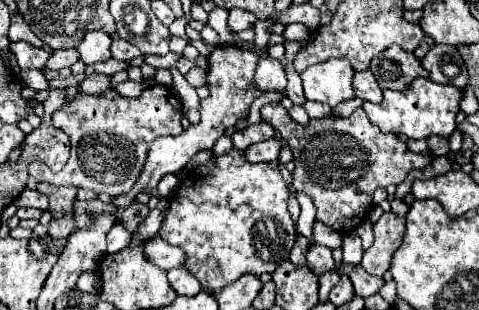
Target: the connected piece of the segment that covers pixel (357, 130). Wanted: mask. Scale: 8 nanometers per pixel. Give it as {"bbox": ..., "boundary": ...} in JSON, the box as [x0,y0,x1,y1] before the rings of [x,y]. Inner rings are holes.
{"bbox":[261,103,431,233],"boundary":[[[269,103],[269,105],[261,107],[261,119],[271,123],[275,129],[279,129],[281,137],[293,149],[293,157],[295,157],[293,187],[297,189],[297,193],[305,193],[313,199],[313,205],[317,209],[315,221],[319,221],[339,233],[351,231],[363,223],[365,215],[373,207],[373,191],[377,187],[387,187],[391,183],[399,185],[399,183],[403,183],[403,179],[407,177],[407,173],[411,169],[425,169],[431,163],[431,159],[427,155],[409,151],[407,143],[403,139],[399,139],[397,135],[387,135],[387,133],[379,131],[379,127],[375,127],[367,119],[367,113],[361,107],[355,109],[349,117],[329,115],[329,117],[321,117],[321,119],[311,119],[303,127],[289,117],[287,109],[283,109],[281,103]]]}

